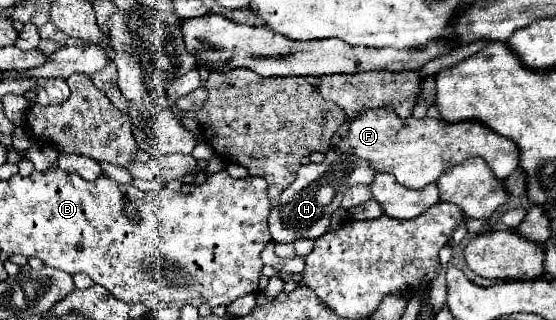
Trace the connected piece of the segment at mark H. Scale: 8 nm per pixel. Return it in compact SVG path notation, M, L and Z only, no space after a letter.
M326 152L322 164L306 164L298 170L296 180L280 194L278 204L270 208L268 230L274 242L292 244L300 238L316 240L330 230L330 216L340 208L344 192L356 184L372 184L376 172L366 164L366 160L354 160L354 156L338 156L336 152Z

